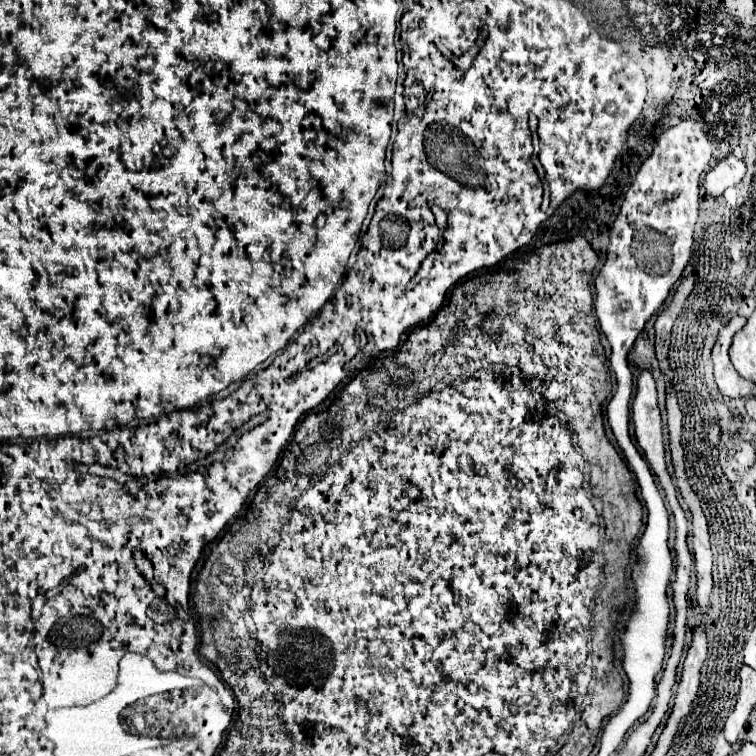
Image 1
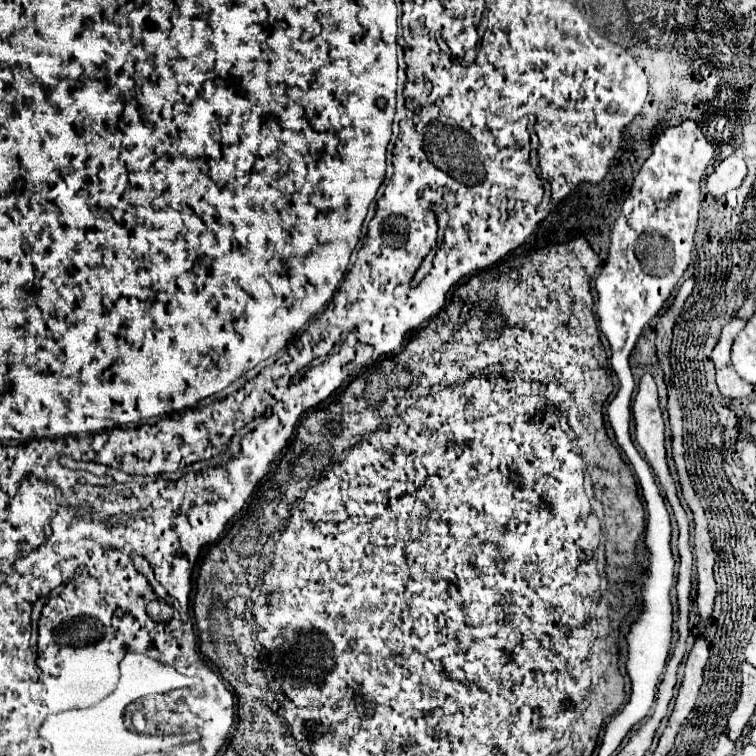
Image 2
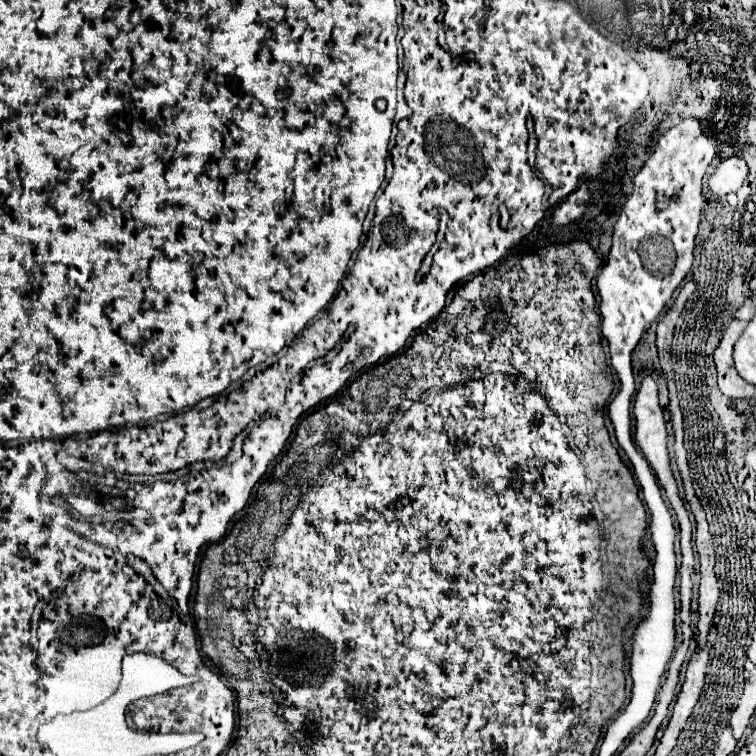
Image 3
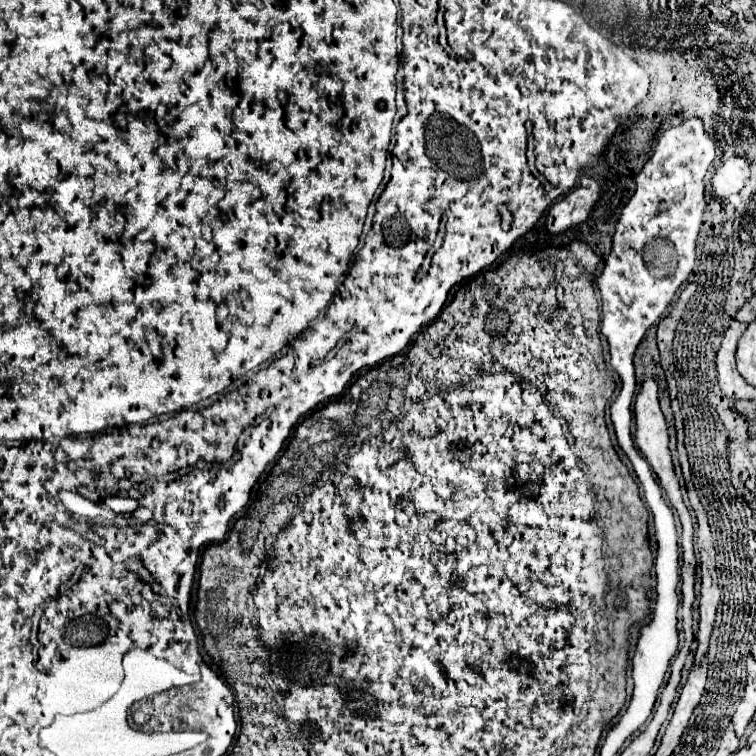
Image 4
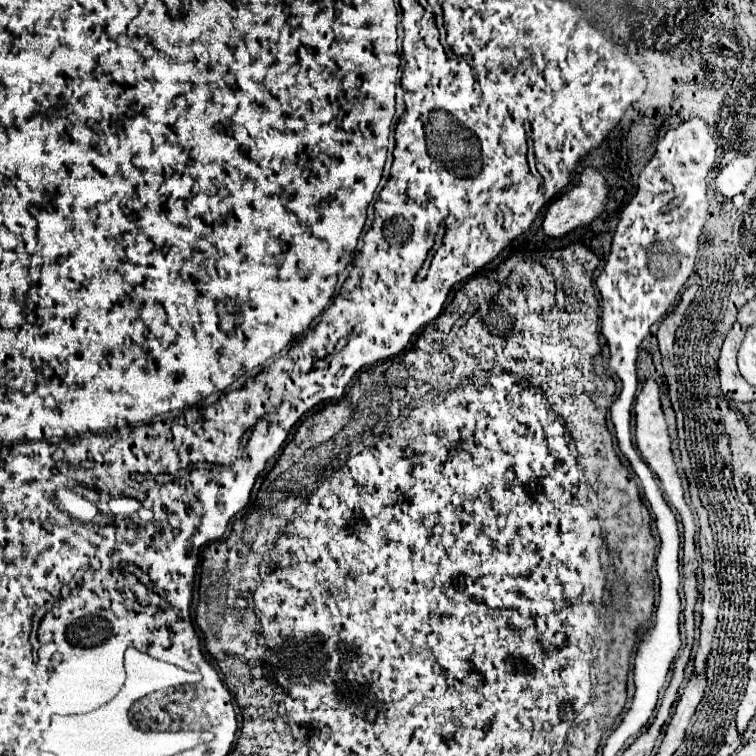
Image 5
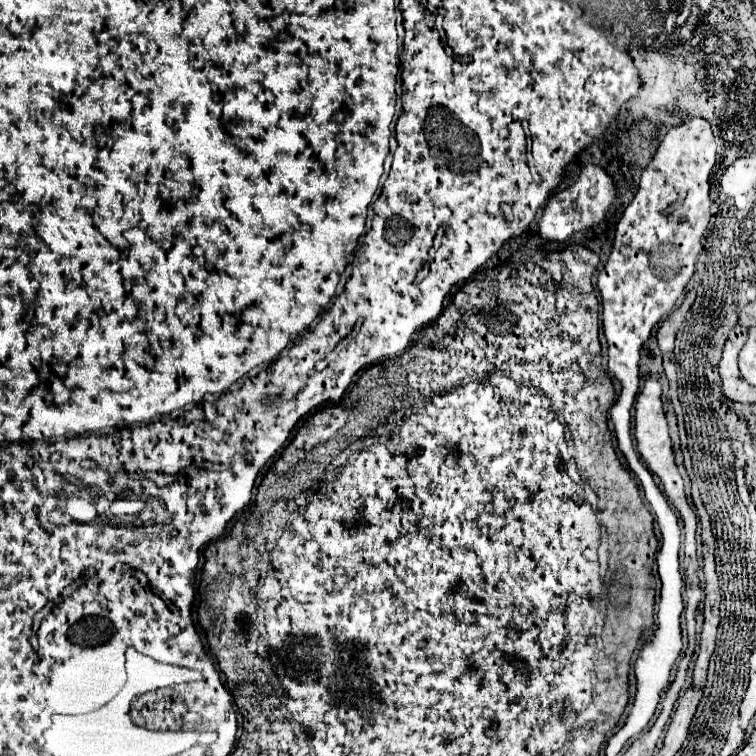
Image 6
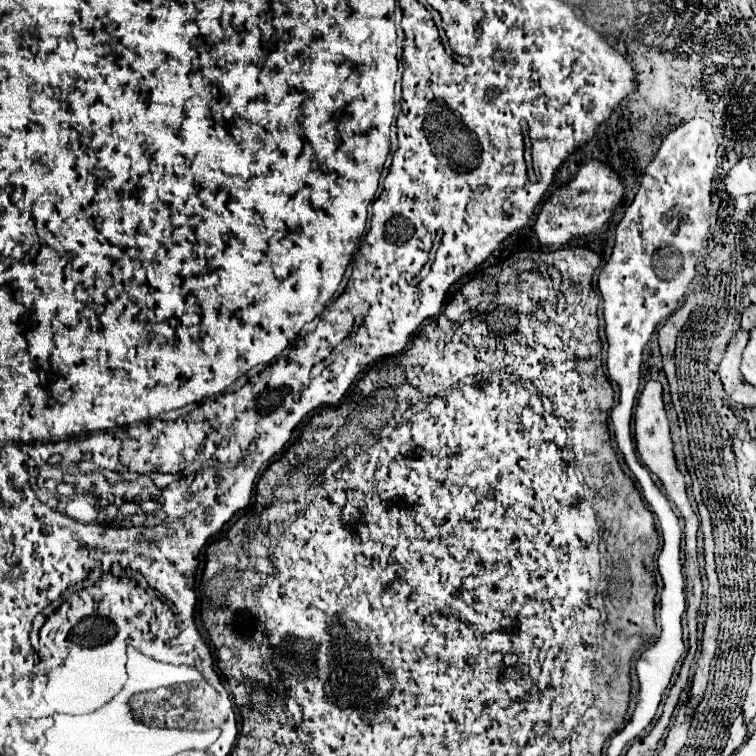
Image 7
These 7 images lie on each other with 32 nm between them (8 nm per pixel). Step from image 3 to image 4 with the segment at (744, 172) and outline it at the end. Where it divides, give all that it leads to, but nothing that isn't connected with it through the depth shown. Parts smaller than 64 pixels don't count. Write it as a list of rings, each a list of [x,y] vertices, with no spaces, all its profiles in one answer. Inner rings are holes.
[[[744,156],[732,158],[722,164],[714,174],[716,188],[744,188],[744,180],[750,178],[750,160]]]

